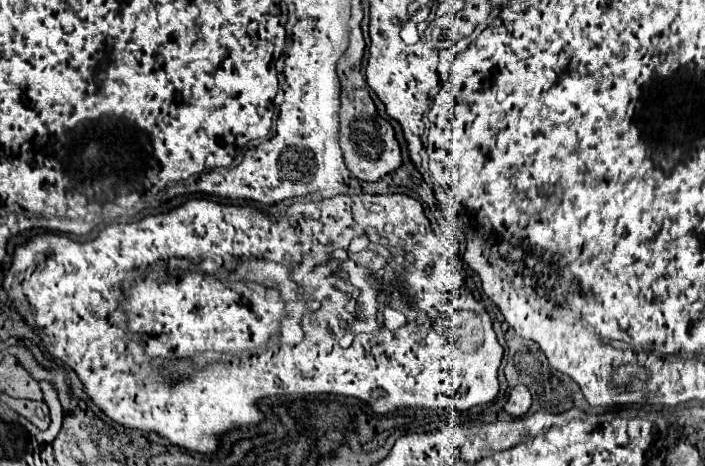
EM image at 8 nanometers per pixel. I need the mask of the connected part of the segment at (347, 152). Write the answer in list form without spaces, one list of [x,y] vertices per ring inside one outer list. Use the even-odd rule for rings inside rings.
[[[340,77],[340,83],[340,147],[346,167],[352,171],[354,177],[362,181],[378,181],[380,177],[396,171],[402,163],[398,139],[392,125],[378,115],[364,77]]]

